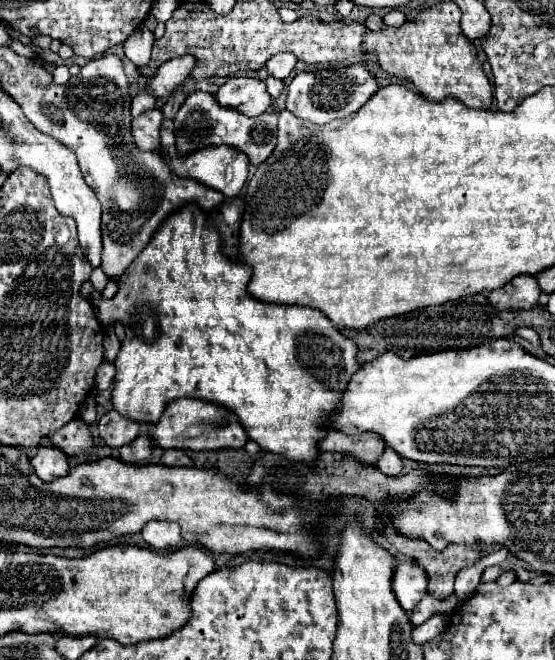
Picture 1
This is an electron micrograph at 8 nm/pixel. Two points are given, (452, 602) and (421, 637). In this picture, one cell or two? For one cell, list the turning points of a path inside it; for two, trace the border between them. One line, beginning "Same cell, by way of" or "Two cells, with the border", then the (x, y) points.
Two cells, with the border (415, 626), (421, 625), (422, 623), (424, 623), (424, 621), (427, 621), (432, 615), (435, 615), (436, 613), (448, 613), (450, 615)

